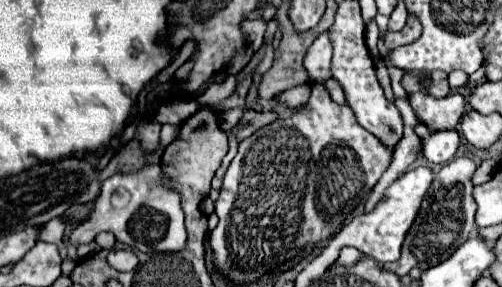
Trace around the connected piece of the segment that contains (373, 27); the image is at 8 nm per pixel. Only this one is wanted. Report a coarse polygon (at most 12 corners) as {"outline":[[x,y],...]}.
{"outline":[[370,20],[366,26],[366,46],[372,56],[378,56],[376,48],[378,24]]}

